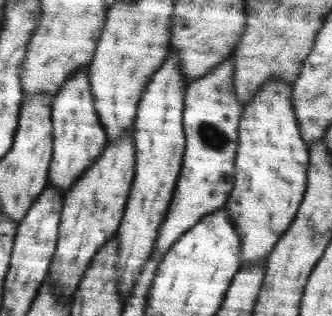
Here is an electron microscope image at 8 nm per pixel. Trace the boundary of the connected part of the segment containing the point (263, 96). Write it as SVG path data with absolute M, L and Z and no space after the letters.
M271 79L271 82L267 82L247 104L247 112L242 115L242 123L239 124L241 146L235 164L237 181L225 207L229 209L230 216L237 225L237 232L242 237L242 267L268 258L279 239L287 232L287 226L291 226L303 195L306 194L309 150L306 141L302 139L298 115L294 111L293 91L294 83L287 83L283 79Z

